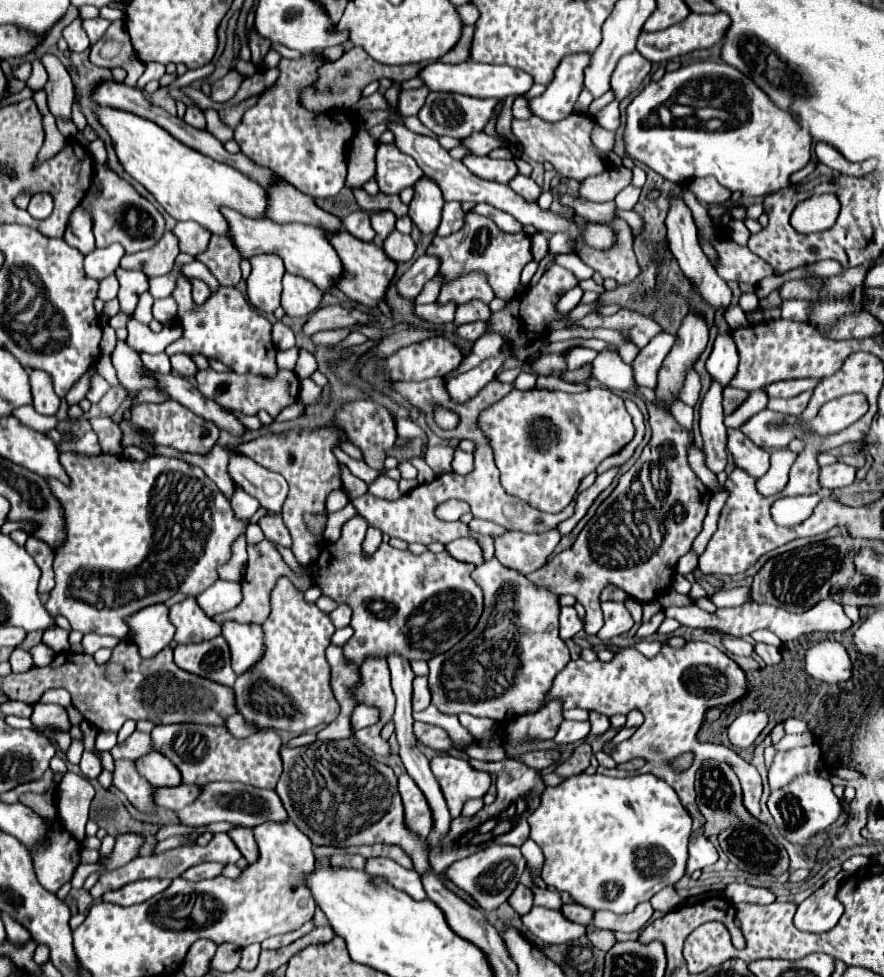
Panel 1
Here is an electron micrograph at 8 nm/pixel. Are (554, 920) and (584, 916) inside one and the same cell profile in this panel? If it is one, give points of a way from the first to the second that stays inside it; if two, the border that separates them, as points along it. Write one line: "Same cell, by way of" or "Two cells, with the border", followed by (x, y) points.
Two cells, with the border (561, 911), (570, 921), (582, 924), (584, 925), (584, 927), (587, 928)

